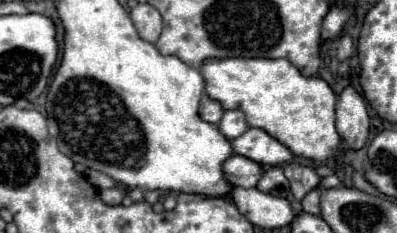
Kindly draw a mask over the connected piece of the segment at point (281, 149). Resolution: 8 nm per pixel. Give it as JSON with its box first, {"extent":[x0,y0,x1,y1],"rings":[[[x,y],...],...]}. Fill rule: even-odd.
{"extent":[231,129,295,167],"rings":[[[247,129],[241,137],[231,141],[231,149],[235,155],[247,157],[255,163],[261,165],[271,165],[277,167],[281,163],[291,161],[295,155],[277,139],[273,139],[271,135],[267,135],[261,129]]]}

